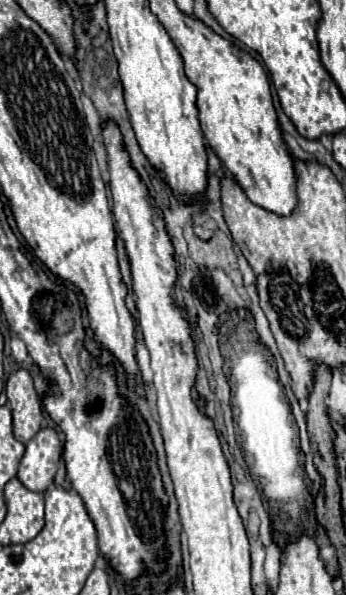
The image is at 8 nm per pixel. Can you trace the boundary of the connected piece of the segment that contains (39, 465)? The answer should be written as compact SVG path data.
M40 429L28 443L22 457L22 469L18 467L18 479L30 489L44 493L54 481L58 461L62 455L62 443L54 429Z

